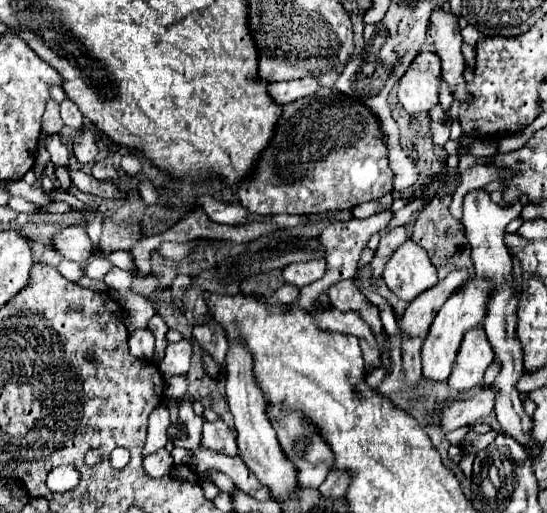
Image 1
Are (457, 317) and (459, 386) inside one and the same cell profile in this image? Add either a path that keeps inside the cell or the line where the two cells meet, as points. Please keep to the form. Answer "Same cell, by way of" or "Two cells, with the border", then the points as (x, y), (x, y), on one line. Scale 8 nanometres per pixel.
Two cells, with the border (447, 381), (452, 373), (464, 334), (472, 328), (476, 328), (476, 326), (483, 325)

